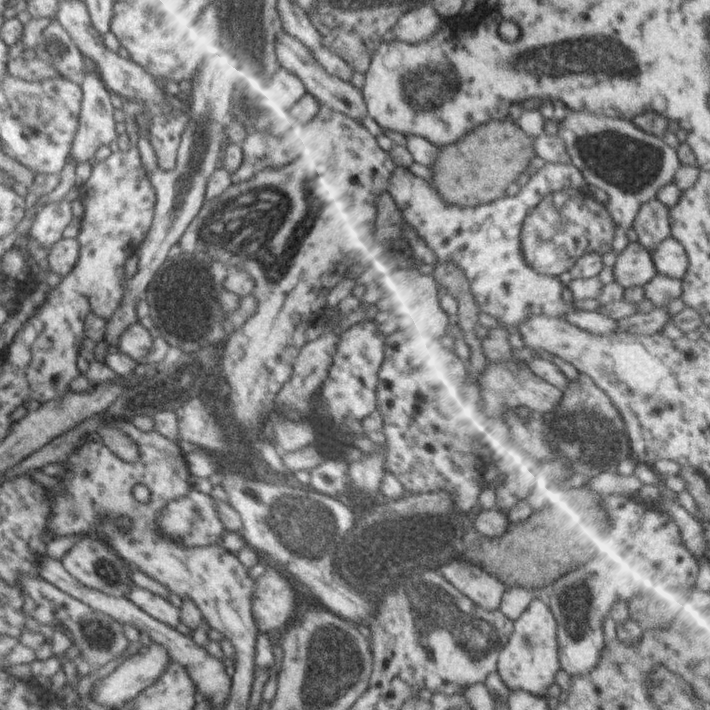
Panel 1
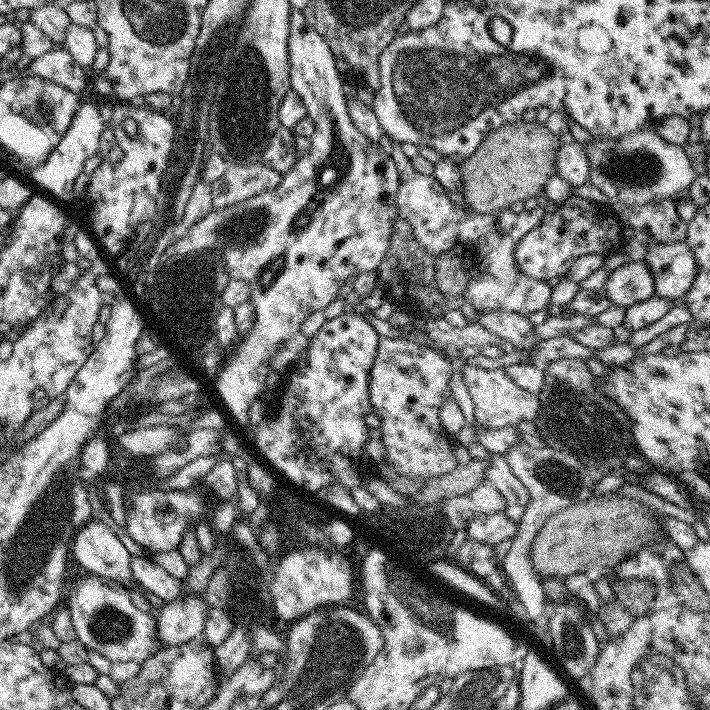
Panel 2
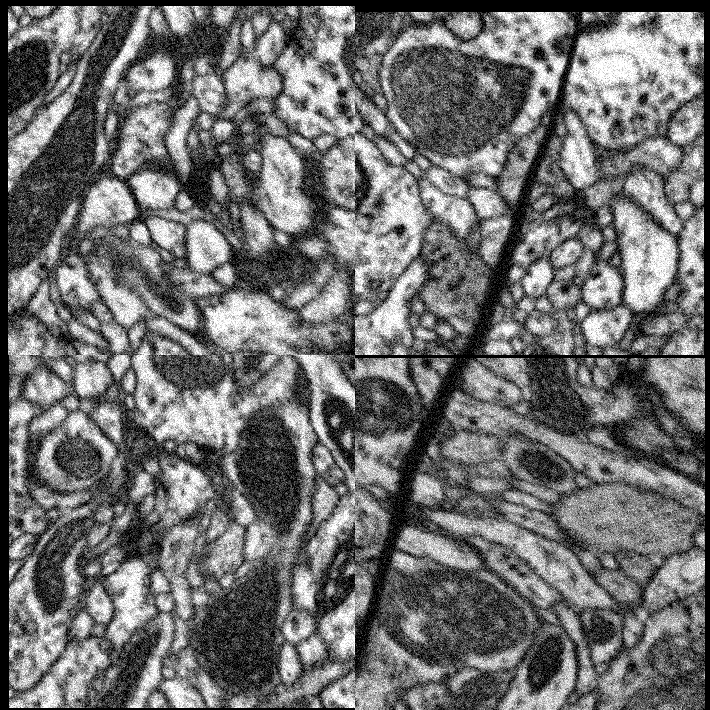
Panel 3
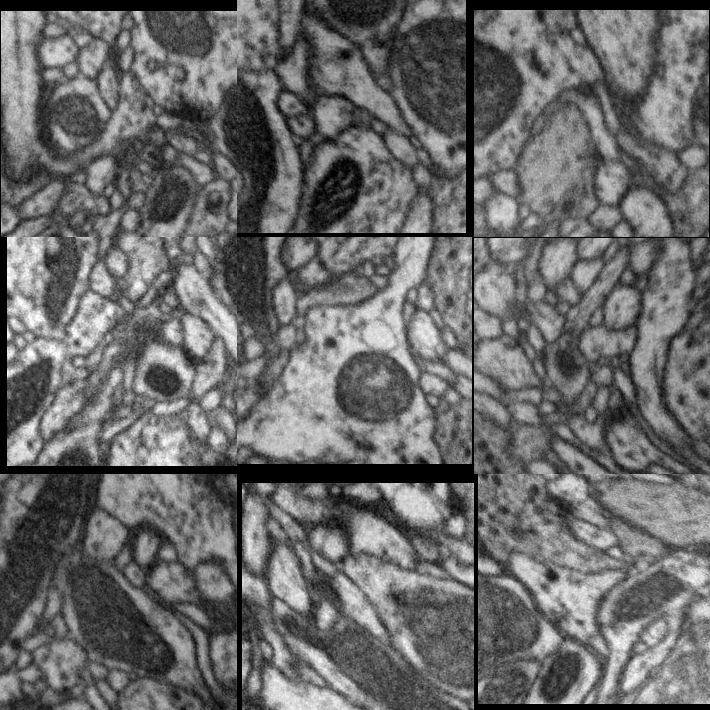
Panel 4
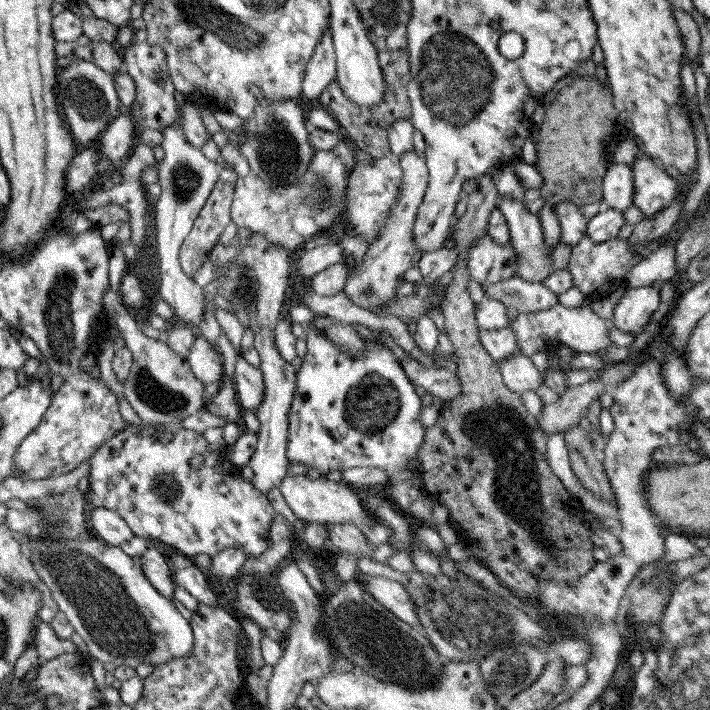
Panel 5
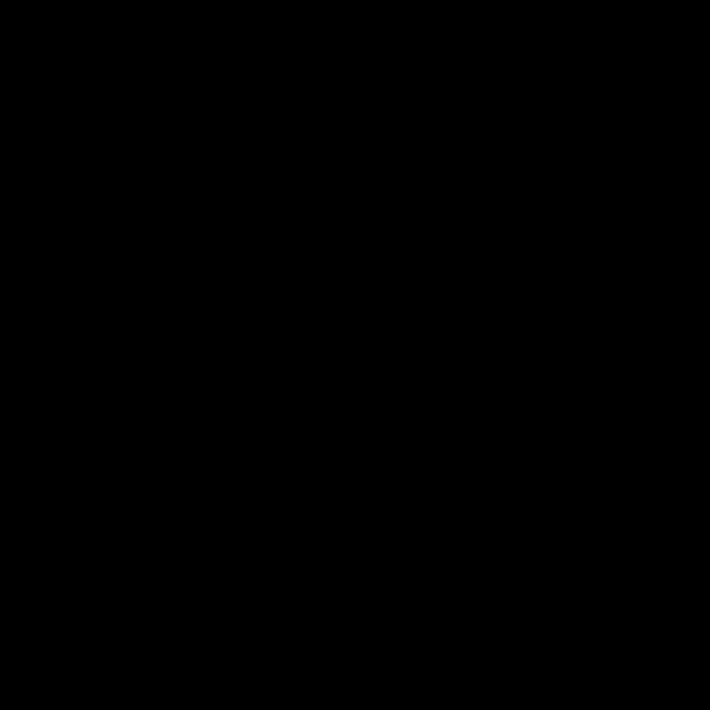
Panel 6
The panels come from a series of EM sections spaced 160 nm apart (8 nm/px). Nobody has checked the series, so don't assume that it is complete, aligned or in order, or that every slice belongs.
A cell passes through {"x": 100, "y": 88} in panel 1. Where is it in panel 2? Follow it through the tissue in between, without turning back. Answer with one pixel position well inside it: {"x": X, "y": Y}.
{"x": 16, "y": 284}

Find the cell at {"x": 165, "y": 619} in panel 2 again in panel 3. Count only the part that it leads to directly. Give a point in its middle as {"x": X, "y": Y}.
{"x": 208, "y": 249}

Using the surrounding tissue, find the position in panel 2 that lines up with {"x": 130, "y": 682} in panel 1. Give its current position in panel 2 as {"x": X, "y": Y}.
{"x": 135, "y": 666}

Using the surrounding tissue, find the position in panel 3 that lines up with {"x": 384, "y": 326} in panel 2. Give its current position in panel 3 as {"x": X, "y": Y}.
{"x": 414, "y": 331}

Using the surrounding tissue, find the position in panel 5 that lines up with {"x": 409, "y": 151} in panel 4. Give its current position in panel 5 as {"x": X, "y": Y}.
{"x": 412, "y": 155}

